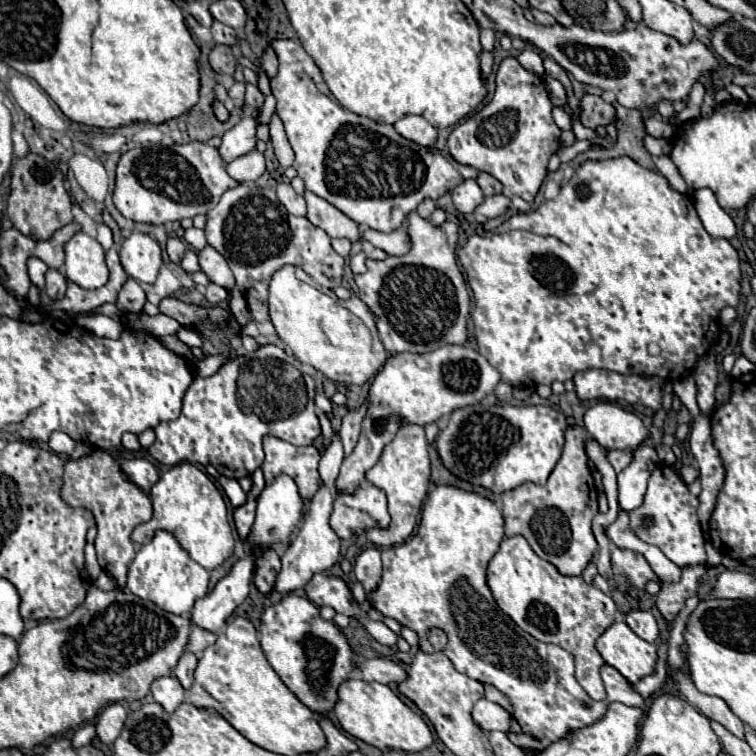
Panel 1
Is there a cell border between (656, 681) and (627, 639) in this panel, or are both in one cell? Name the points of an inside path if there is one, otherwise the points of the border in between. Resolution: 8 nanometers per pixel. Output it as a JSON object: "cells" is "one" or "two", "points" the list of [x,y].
{"cells":"two","points":[[634,685],[643,678],[649,677],[653,672],[656,672],[658,644]]}

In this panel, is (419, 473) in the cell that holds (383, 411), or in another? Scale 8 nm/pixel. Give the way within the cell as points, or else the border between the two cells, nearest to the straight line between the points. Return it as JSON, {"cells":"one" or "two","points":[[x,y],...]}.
{"cells":"two","points":[[365,480],[364,477],[367,470],[379,462],[385,446],[393,441],[393,438],[395,438],[403,426],[414,424],[424,427]]}

